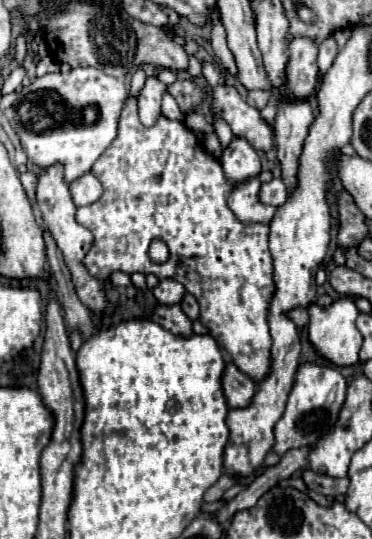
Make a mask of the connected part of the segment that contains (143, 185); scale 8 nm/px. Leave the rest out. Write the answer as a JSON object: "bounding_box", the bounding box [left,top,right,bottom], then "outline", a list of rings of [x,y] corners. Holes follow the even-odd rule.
{"bounding_box":[76,98,276,384],"outline":[[[130,98],[122,110],[118,136],[102,152],[90,170],[102,182],[102,196],[88,206],[78,208],[76,220],[94,234],[94,246],[84,258],[84,266],[96,278],[108,280],[112,272],[122,270],[126,274],[152,272],[156,276],[174,278],[184,284],[200,302],[200,322],[230,354],[232,364],[250,376],[256,384],[270,372],[270,348],[272,338],[268,330],[268,304],[276,284],[272,280],[272,256],[268,250],[268,226],[250,224],[244,226],[236,220],[226,204],[230,196],[230,184],[226,182],[220,162],[204,150],[204,144],[182,122],[158,118],[156,126],[146,130],[138,118],[136,100]],[[152,240],[166,242],[170,256],[166,262],[156,264],[148,256]]]}

